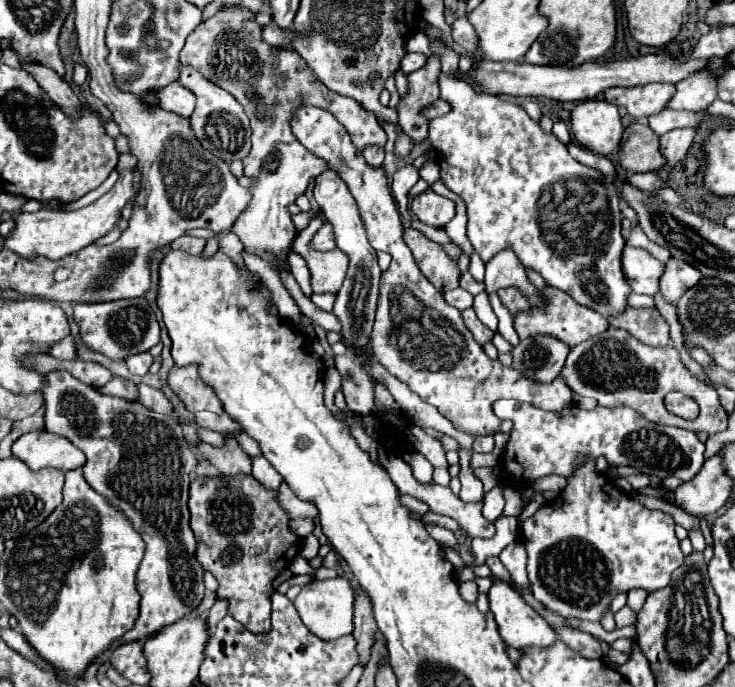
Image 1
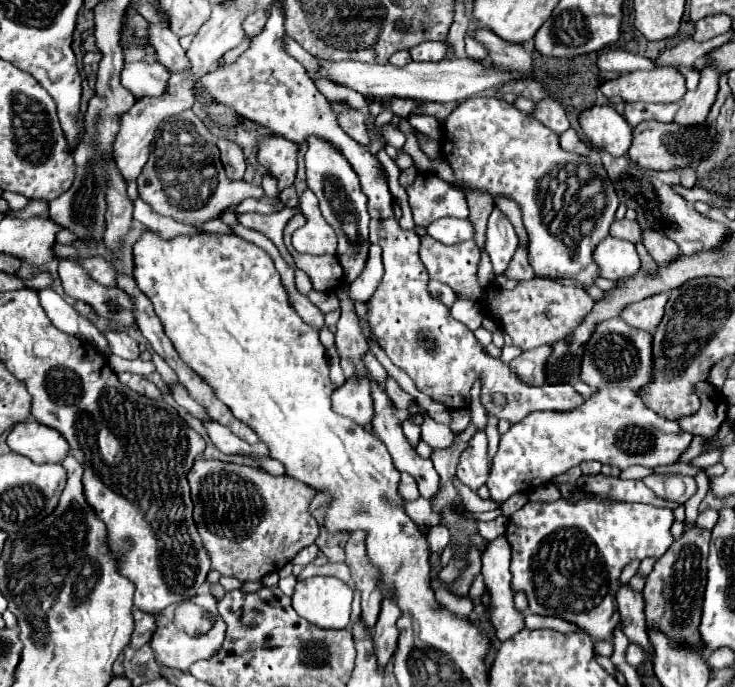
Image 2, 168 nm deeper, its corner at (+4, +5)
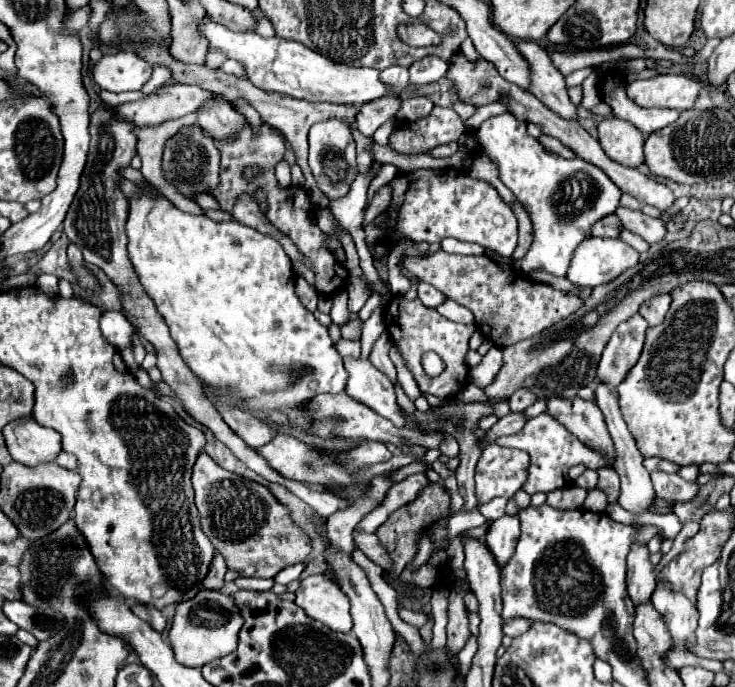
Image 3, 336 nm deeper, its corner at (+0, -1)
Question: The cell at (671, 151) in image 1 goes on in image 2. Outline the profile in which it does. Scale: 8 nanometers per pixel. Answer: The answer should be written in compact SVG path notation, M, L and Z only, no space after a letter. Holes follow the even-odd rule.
M713 64L701 70L701 82L697 90L687 92L679 102L679 112L675 114L675 124L679 126L703 126L717 94L717 72Z

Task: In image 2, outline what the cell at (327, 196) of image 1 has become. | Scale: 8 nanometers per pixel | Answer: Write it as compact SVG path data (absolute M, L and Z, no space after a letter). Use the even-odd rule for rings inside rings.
M309 138L309 148L305 154L305 166L307 166L307 186L313 190L313 194L319 198L319 208L323 212L323 218L333 226L339 246L337 246L337 258L345 270L345 282L351 284L359 278L367 264L369 256L369 212L367 212L367 196L363 194L359 186L359 178L349 166L349 162L325 140Z

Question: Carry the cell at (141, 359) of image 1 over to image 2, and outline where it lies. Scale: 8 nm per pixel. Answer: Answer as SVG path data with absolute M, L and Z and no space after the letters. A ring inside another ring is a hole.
M111 330L111 332L105 332L105 338L109 340L109 346L111 346L111 352L115 356L121 356L121 358L127 358L127 360L135 360L139 358L139 346L137 342L123 330Z

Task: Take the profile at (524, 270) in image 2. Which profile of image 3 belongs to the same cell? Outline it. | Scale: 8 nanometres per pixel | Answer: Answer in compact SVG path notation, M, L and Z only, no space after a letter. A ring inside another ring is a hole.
M515 202L511 208L513 208L517 222L519 222L519 242L517 242L517 248L513 252L513 260L517 260L517 258L525 256L525 252L529 250L529 246L533 242L533 224L531 224L525 208L519 202Z

